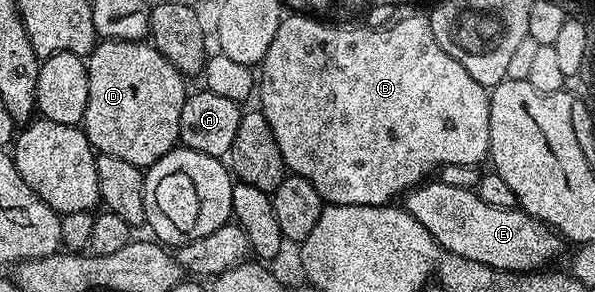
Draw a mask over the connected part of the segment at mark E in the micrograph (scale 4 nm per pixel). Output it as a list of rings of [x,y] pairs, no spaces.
[[[431,183],[415,185],[402,197],[401,204],[446,252],[469,258],[469,262],[481,262],[496,272],[531,274],[565,247],[563,237],[550,224],[542,224],[518,206],[489,206],[489,202],[481,202],[478,191]]]

